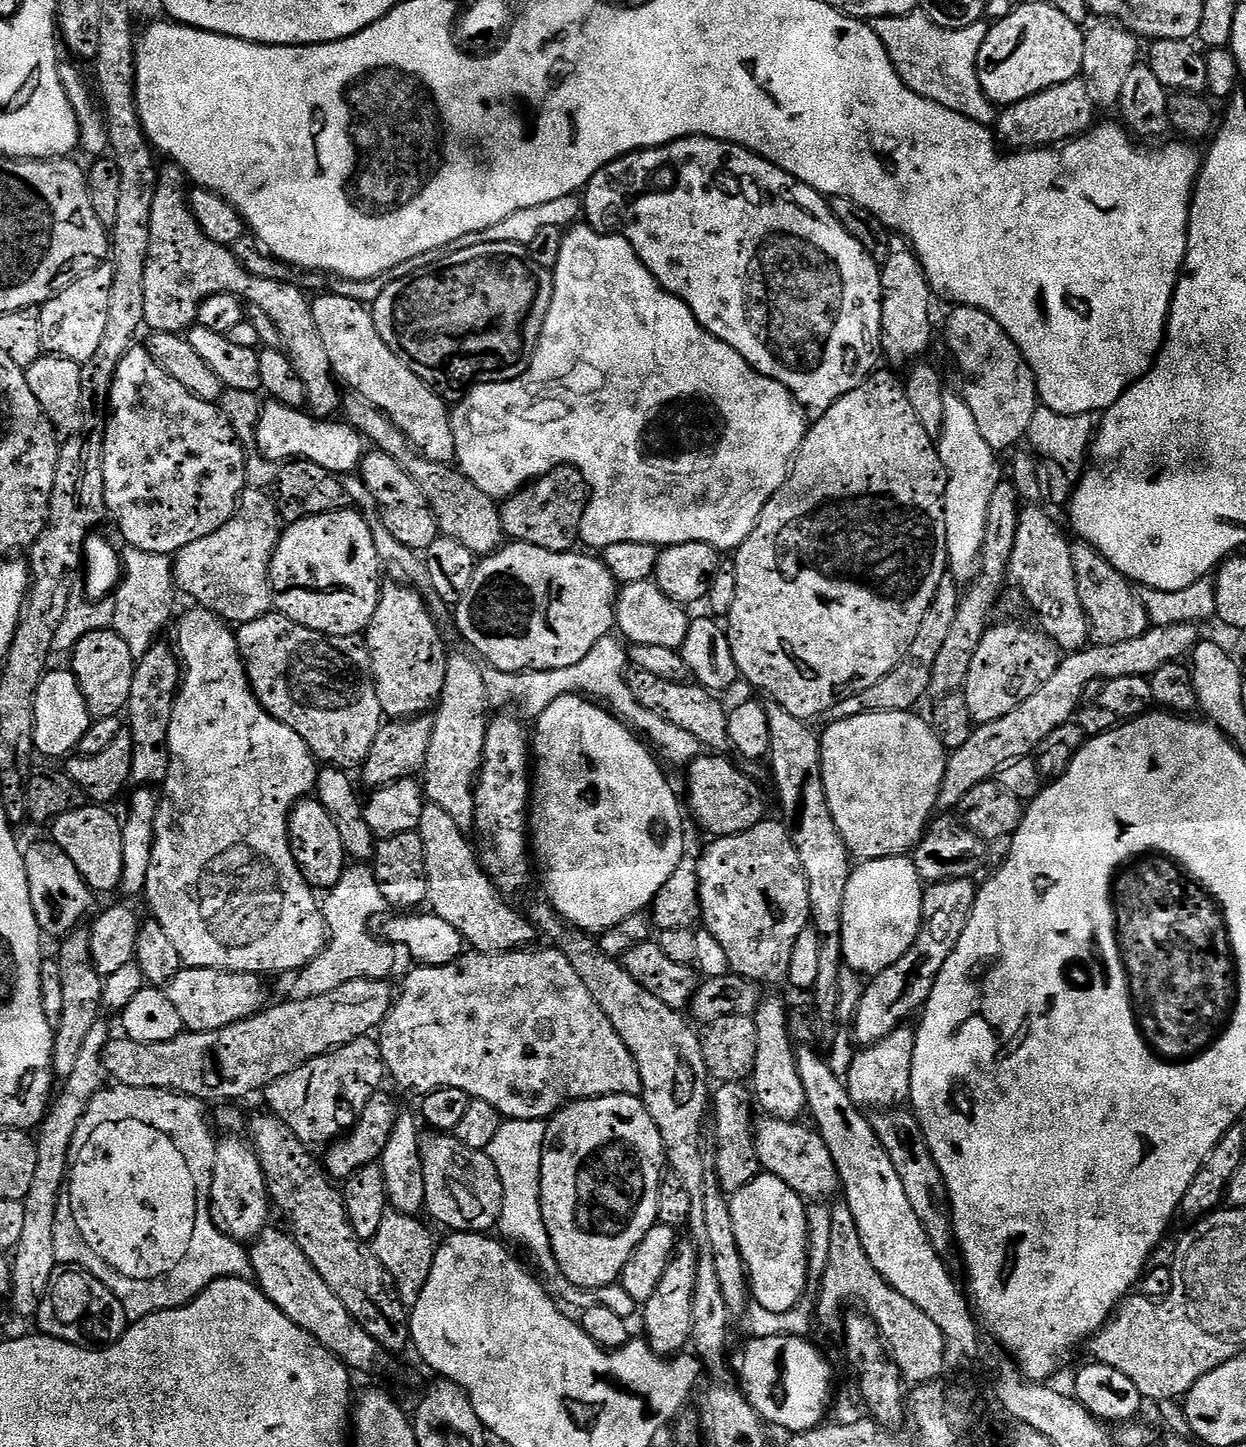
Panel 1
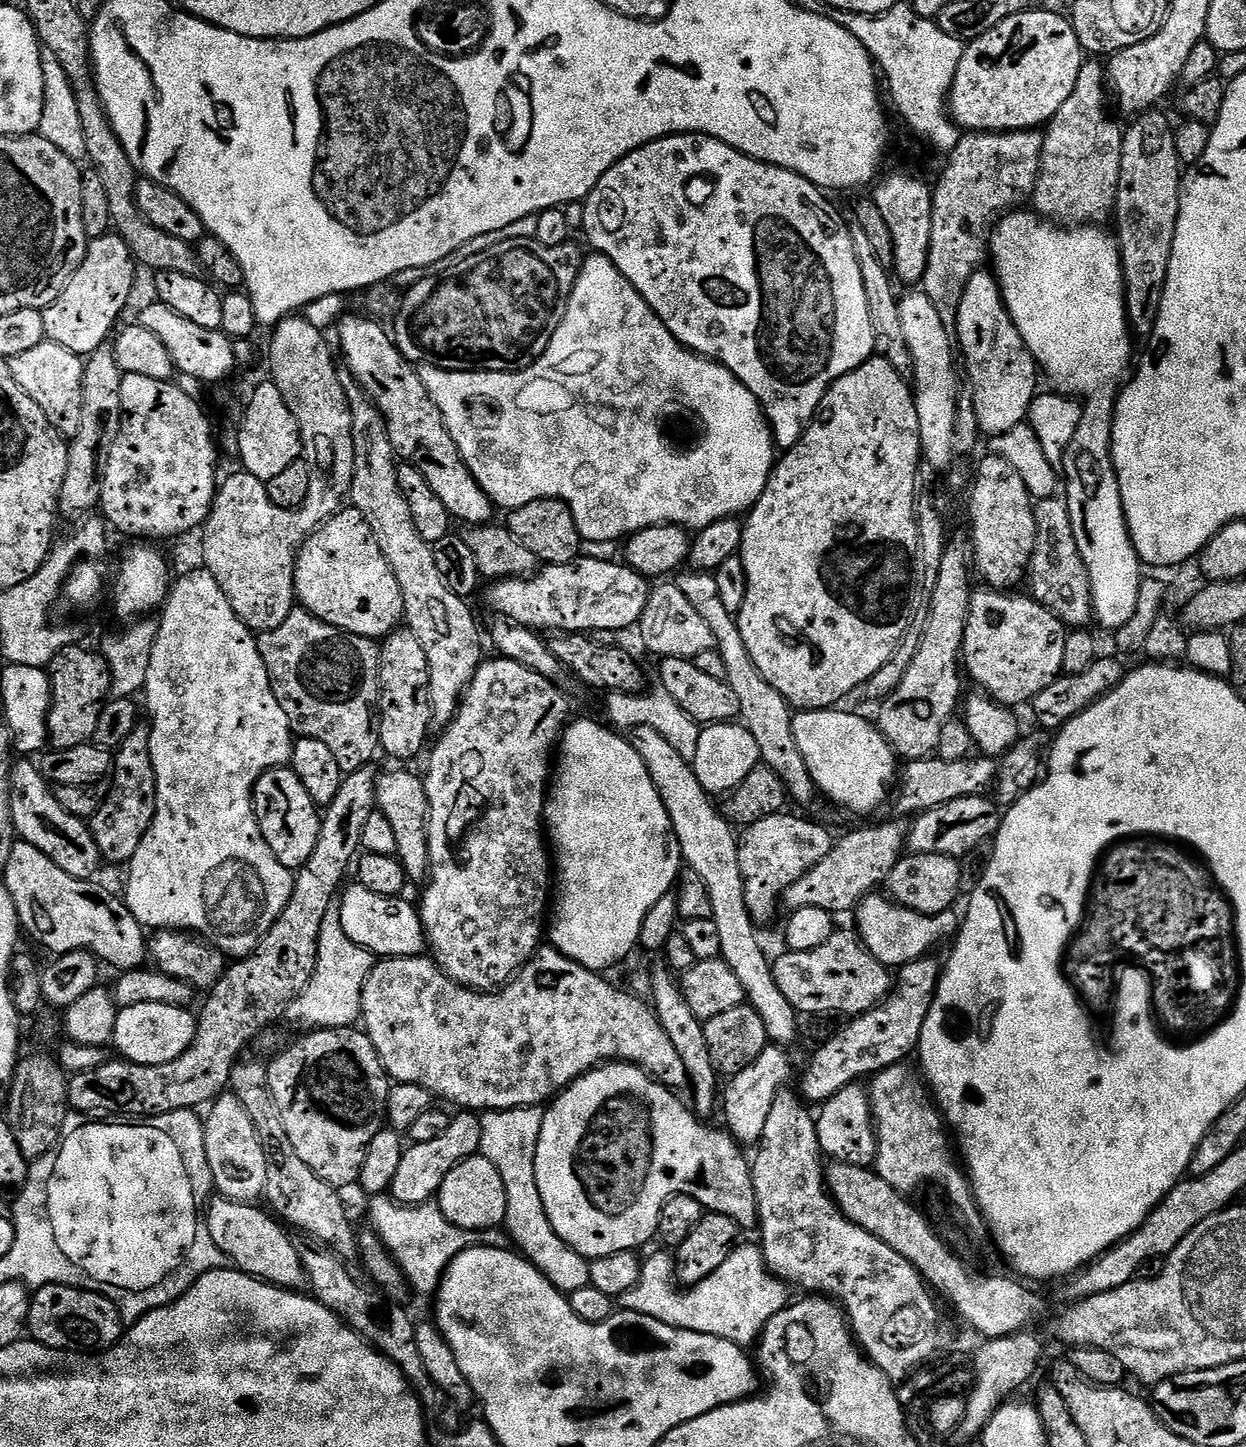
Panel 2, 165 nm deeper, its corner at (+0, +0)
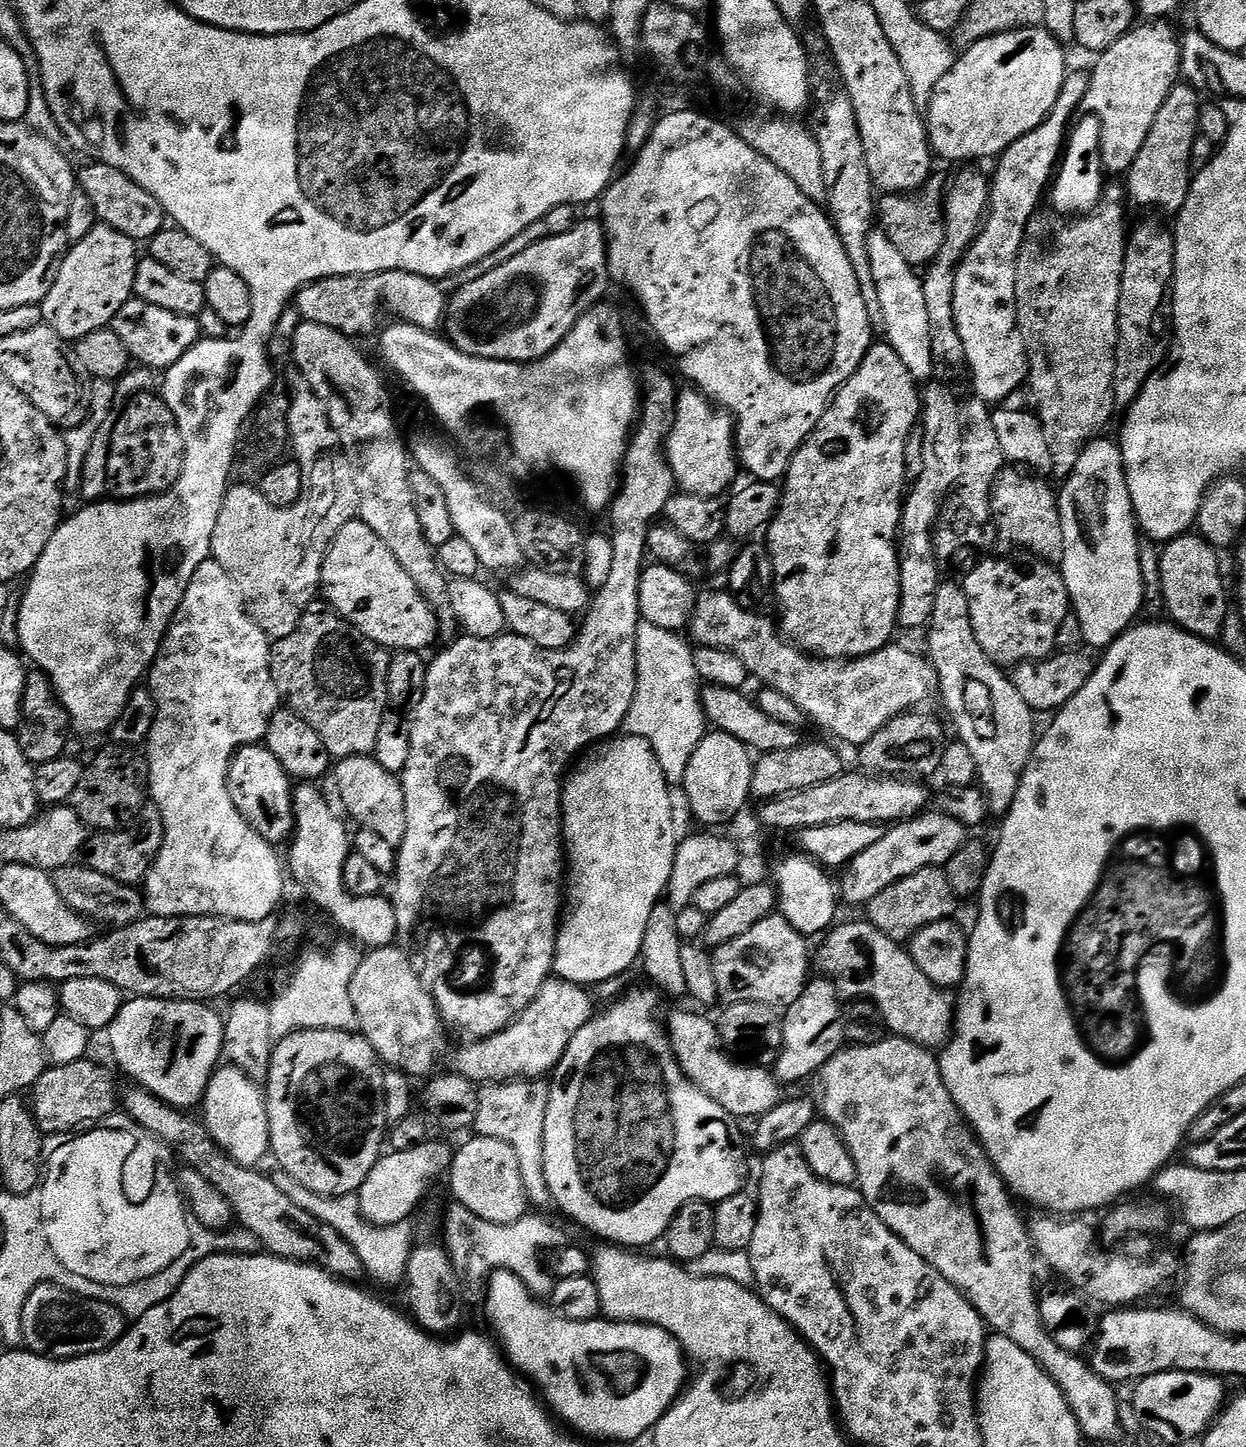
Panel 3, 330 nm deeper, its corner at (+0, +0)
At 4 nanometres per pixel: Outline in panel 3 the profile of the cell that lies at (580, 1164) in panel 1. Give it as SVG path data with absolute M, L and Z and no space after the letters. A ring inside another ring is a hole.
M651 986L645 988L636 988L633 992L628 992L624 996L624 1000L620 1000L617 1004L612 1004L604 1013L593 1015L590 1022L586 1022L586 1026L582 1026L582 1030L578 1030L578 1034L574 1034L574 1038L570 1042L570 1046L566 1046L566 1054L562 1054L562 1058L558 1062L555 1072L550 1076L550 1087L548 1090L548 1109L546 1110L546 1130L544 1131L544 1169L546 1170L546 1182L550 1186L550 1194L552 1195L555 1207L560 1207L570 1219L576 1224L581 1224L588 1232L593 1232L596 1236L601 1236L601 1241L607 1242L612 1246L623 1246L629 1250L644 1250L647 1244L652 1244L656 1239L663 1237L668 1231L670 1222L674 1218L676 1211L684 1204L689 1204L691 1200L702 1200L705 1202L719 1202L730 1198L736 1192L741 1191L744 1185L744 1171L747 1170L748 1164L744 1161L744 1148L740 1145L740 1128L737 1121L726 1110L722 1110L722 1106L718 1106L718 1102L714 1102L714 1098L710 1098L698 1086L694 1086L694 1082L690 1082L690 1078L686 1078L686 1074L680 1068L678 1058L672 1049L672 1043L668 1041L666 1028L663 1023L656 1021L656 1007L659 1006L662 996L657 989Z

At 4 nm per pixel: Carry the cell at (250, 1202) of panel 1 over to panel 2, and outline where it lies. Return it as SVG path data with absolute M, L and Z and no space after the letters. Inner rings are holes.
M225 1094L217 1096L207 1112L204 1141L215 1191L228 1200L243 1204L259 1201L264 1195L268 1163L262 1142L258 1142L258 1130L254 1130L254 1122L250 1122L250 1114L246 1114L246 1106L242 1106L236 1096Z

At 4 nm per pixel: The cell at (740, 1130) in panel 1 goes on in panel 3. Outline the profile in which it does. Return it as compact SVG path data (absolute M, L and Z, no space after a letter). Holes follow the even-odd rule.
M809 979L798 1002L787 1005L783 1013L782 1050L774 1065L774 1075L781 1085L796 1084L807 1076L815 1077L827 1060L834 1058L845 1047L846 1017L840 1009L842 997L831 980L819 979Z

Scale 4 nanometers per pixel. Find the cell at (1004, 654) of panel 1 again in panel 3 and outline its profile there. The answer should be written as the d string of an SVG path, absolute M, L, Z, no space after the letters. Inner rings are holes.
M984 560L962 580L964 593L970 602L974 638L978 638L978 646L986 650L989 658L1001 666L1030 664L1033 660L1048 659L1057 651L1058 630L1070 613L1063 575L1051 563L1032 563L1036 564Z

